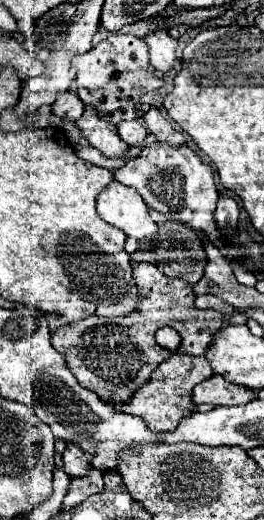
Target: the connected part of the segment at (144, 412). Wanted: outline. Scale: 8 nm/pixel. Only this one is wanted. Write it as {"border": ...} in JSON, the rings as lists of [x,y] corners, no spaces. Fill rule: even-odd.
{"border":[[[173,354],[171,358],[167,358],[165,362],[161,362],[161,366],[157,366],[157,370],[151,374],[149,382],[147,382],[145,386],[141,386],[141,388],[133,394],[133,400],[131,400],[129,404],[117,406],[117,410],[145,418],[147,426],[149,426],[153,432],[175,430],[181,418],[195,411],[193,403],[191,402],[191,392],[193,388],[212,375],[211,365],[205,356]]]}

